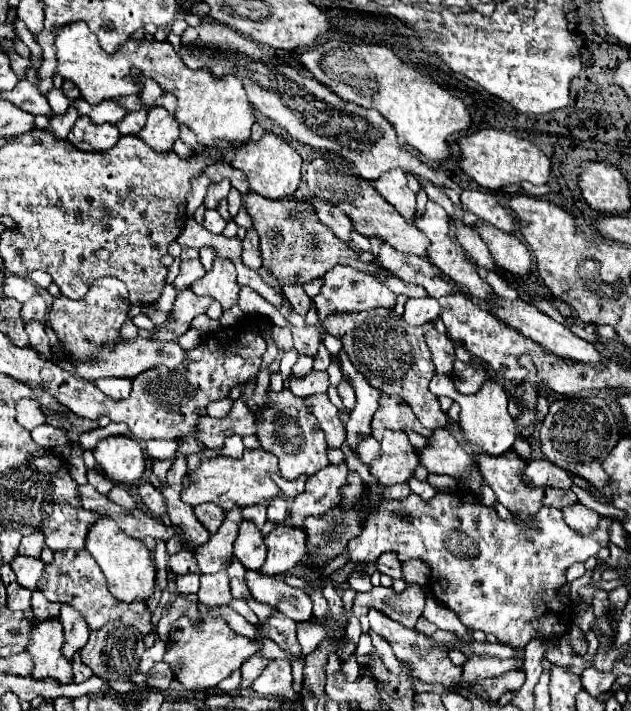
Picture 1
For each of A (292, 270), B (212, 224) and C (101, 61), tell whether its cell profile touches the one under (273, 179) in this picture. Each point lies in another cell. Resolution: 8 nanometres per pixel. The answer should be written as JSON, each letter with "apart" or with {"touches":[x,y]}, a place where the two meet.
{"A":{"touches":[269,198]},"B":"apart","C":{"touches":[241,145]}}

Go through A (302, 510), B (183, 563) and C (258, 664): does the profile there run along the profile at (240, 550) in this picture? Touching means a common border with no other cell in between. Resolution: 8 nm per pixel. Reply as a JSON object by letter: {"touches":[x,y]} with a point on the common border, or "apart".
{"A":"apart","B":"apart","C":"apart"}

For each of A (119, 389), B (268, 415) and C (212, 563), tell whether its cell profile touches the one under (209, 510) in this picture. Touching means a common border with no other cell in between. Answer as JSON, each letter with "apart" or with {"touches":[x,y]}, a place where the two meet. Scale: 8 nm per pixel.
{"A":"apart","B":"apart","C":{"touches":[220,525]}}

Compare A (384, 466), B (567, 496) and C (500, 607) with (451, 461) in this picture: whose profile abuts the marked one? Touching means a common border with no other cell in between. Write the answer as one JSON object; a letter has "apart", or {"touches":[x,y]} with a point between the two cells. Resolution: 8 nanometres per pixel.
{"A":{"touches":[417,456]},"B":"apart","C":{"touches":[470,490]}}

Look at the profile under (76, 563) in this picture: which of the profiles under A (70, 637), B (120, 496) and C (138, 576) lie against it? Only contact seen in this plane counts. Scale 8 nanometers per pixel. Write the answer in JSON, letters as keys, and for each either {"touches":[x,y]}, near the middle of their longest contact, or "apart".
{"A":{"touches":[79,613]},"B":"apart","C":{"touches":[106,581]}}

